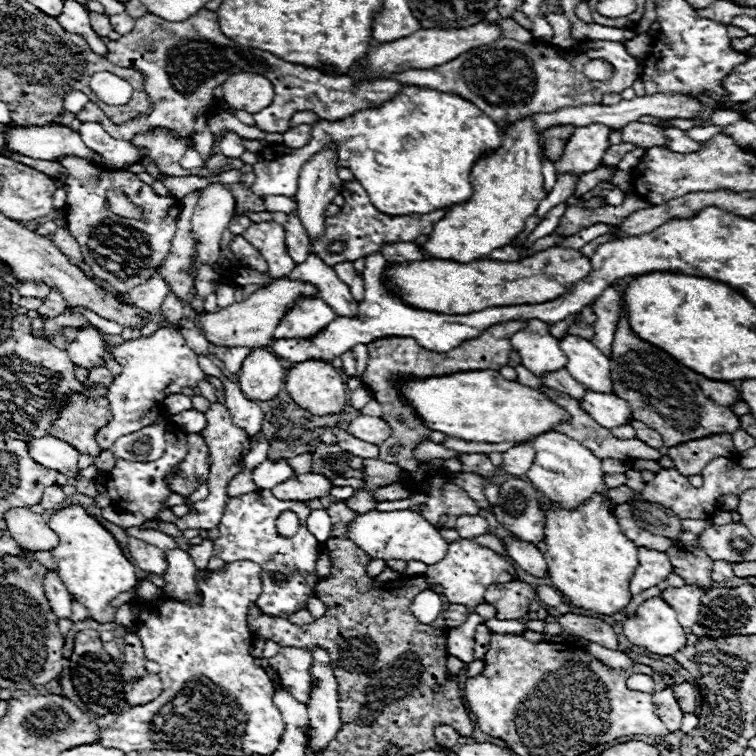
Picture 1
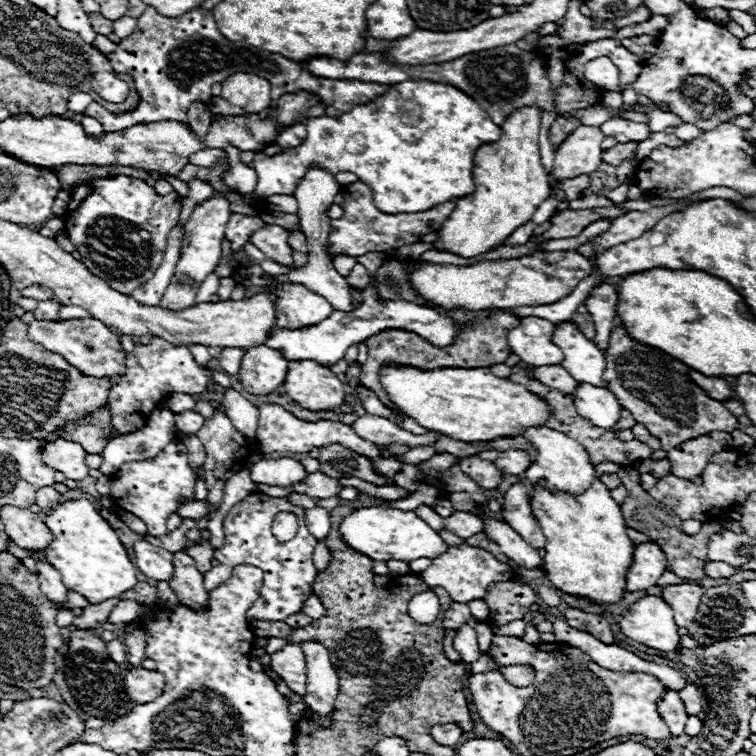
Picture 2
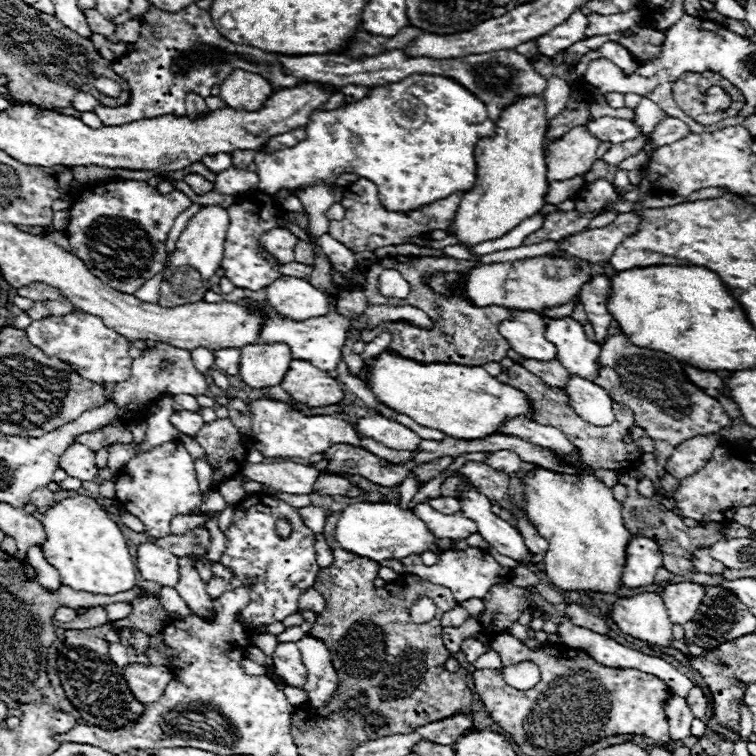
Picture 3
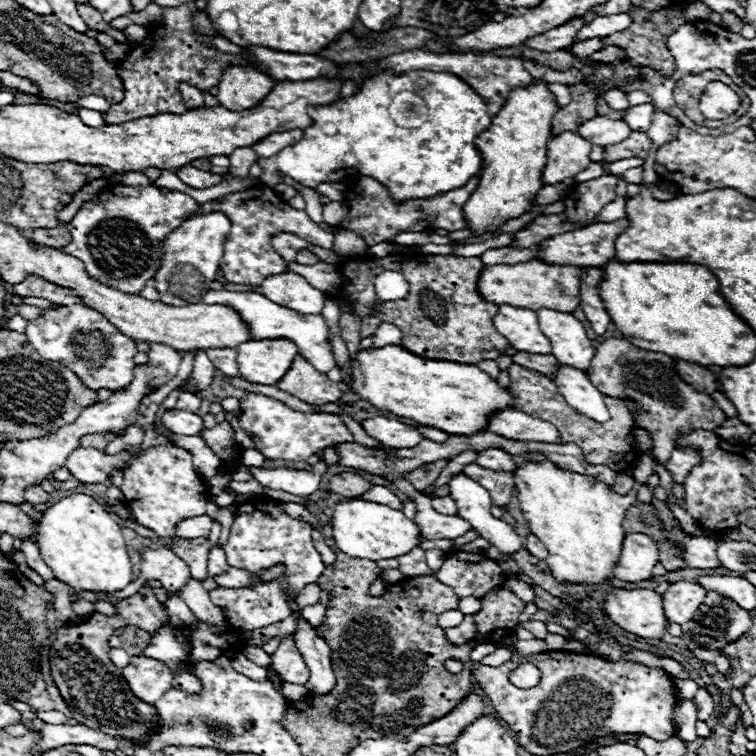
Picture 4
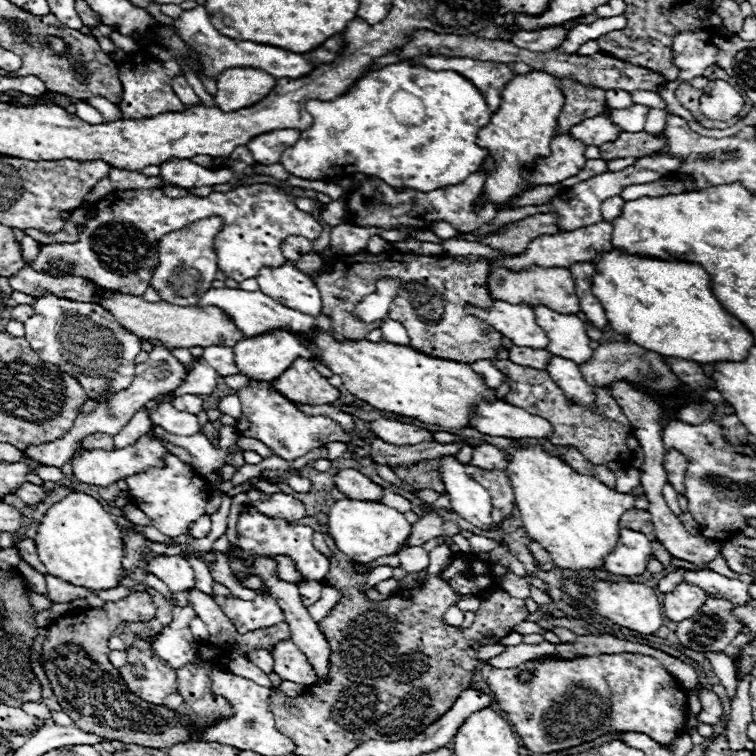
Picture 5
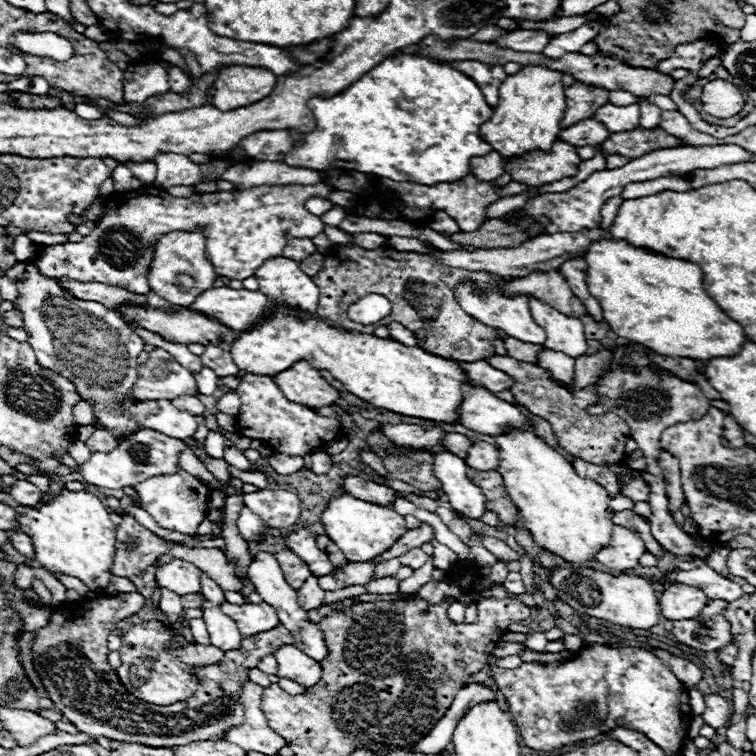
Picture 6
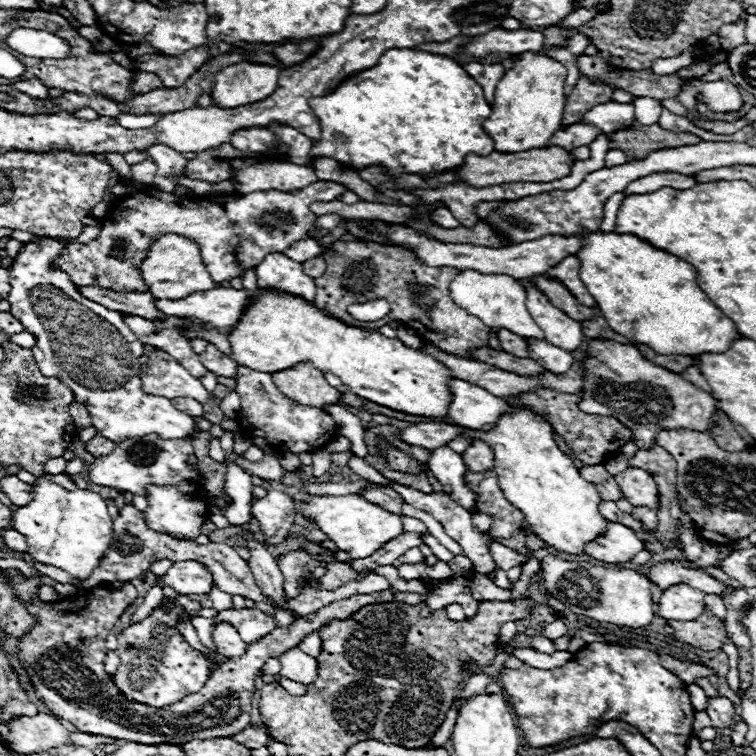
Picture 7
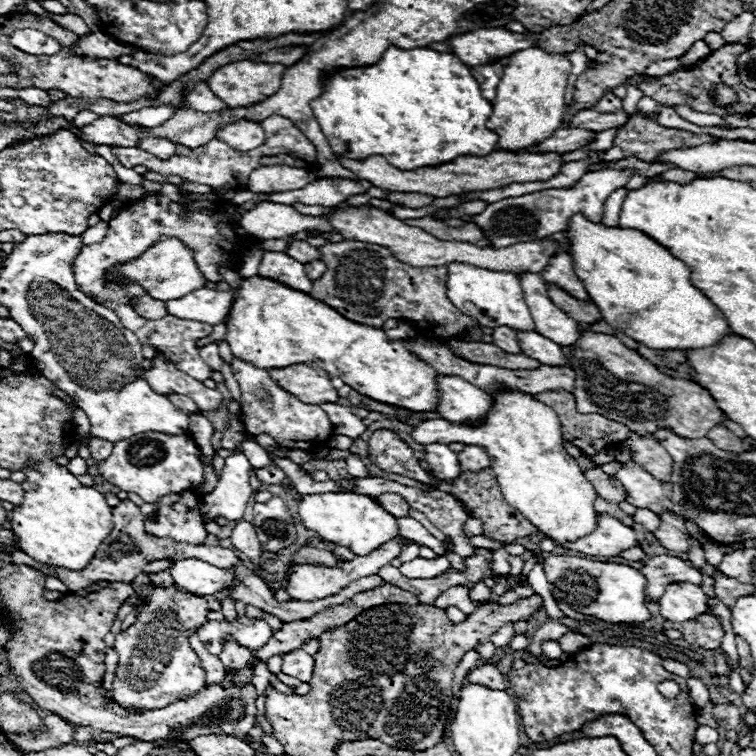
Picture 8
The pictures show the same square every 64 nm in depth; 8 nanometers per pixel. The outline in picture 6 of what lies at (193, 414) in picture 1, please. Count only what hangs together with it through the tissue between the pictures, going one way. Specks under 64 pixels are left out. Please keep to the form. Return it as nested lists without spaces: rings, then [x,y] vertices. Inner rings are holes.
[[[36,258],[24,264],[24,280],[16,282],[20,298],[14,300],[14,308],[24,312],[24,330],[30,336],[28,342],[34,348],[40,366],[72,380],[78,394],[96,406],[94,418],[114,438],[144,428],[180,440],[192,436],[198,428],[198,420],[188,412],[176,410],[170,400],[136,402],[126,398],[126,394],[132,394],[138,380],[136,358],[144,350],[144,342],[130,330],[124,318],[98,302],[72,298],[58,278],[38,272]]]

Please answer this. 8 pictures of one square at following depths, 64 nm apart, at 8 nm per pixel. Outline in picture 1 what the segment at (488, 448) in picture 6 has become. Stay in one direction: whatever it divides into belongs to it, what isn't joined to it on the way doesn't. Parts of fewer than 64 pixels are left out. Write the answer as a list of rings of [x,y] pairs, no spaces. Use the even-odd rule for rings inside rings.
[[[524,444],[524,446],[514,446],[512,450],[506,450],[502,454],[502,464],[500,468],[508,474],[514,474],[514,476],[524,476],[532,462],[534,462],[534,448],[530,444]]]

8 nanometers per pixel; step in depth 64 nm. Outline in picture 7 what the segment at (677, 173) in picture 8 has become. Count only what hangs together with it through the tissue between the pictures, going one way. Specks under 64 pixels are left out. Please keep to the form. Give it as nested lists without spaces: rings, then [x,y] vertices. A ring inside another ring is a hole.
[[[656,172],[656,174],[650,174],[650,176],[644,176],[644,178],[638,178],[634,182],[630,182],[626,186],[626,194],[644,194],[644,192],[652,192],[652,190],[658,190],[662,186],[674,186],[674,188],[690,188],[696,184],[696,178],[694,174],[690,176],[684,176],[684,174],[678,174],[678,172]]]

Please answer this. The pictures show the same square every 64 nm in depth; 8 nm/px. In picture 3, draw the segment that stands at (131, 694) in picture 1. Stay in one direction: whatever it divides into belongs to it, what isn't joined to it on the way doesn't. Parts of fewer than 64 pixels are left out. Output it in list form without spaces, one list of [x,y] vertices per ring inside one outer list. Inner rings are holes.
[[[134,662],[124,668],[124,680],[128,682],[132,694],[136,694],[138,702],[150,704],[164,694],[168,682],[172,680],[172,672],[164,666],[156,666],[156,664],[146,666]]]

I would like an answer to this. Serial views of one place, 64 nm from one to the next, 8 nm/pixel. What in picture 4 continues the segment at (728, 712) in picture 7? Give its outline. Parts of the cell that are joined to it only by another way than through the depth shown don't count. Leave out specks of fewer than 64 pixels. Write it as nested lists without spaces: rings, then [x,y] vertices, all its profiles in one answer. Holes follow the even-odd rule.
[[[700,688],[694,696],[694,704],[696,704],[696,710],[698,710],[698,720],[710,722],[712,718],[716,718],[716,704],[714,704],[708,690]]]

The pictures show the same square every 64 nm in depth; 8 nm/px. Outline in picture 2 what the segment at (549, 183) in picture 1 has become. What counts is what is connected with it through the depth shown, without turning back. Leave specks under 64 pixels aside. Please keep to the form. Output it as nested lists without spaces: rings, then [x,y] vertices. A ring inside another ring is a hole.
[[[542,124],[542,128],[540,128],[540,154],[542,154],[542,164],[544,164],[546,172],[550,174],[552,162],[554,162],[554,150],[548,140],[548,130],[550,130],[550,124]]]

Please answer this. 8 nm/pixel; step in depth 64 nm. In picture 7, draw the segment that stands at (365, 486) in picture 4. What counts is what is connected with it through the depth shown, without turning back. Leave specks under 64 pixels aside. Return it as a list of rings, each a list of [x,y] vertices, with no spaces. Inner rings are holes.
[[[370,488],[368,492],[364,492],[364,498],[384,506],[386,510],[392,510],[394,514],[402,514],[404,500],[394,490],[390,490],[390,488]]]

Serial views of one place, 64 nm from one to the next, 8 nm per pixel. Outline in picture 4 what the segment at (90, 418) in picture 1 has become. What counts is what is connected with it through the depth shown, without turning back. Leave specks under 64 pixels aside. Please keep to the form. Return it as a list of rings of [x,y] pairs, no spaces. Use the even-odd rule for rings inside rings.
[[[88,434],[84,436],[80,442],[84,448],[98,448],[98,450],[104,450],[112,440],[114,440],[116,434]]]

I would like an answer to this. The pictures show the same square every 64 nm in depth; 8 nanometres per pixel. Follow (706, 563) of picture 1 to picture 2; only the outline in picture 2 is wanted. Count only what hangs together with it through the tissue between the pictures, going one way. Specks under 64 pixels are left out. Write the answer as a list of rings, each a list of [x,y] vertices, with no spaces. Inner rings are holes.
[[[622,468],[620,472],[620,480],[622,486],[628,490],[626,500],[622,502],[622,514],[626,520],[628,528],[634,528],[642,534],[646,534],[650,540],[658,542],[660,548],[664,550],[664,554],[668,556],[668,570],[674,572],[680,578],[704,578],[704,562],[706,562],[706,550],[708,550],[708,542],[712,534],[720,534],[722,526],[718,522],[704,522],[702,530],[694,536],[686,536],[682,532],[682,520],[662,502],[656,502],[652,496],[648,496],[642,488],[640,488],[640,472],[636,470],[628,470]]]

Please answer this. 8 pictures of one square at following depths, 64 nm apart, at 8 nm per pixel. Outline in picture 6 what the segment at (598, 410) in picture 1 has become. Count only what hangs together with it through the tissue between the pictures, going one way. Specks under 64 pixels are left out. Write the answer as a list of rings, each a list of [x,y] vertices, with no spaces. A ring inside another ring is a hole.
[[[542,346],[538,352],[538,364],[552,374],[554,380],[570,382],[574,372],[574,358],[568,358],[568,354],[560,354],[556,350],[548,350]]]

